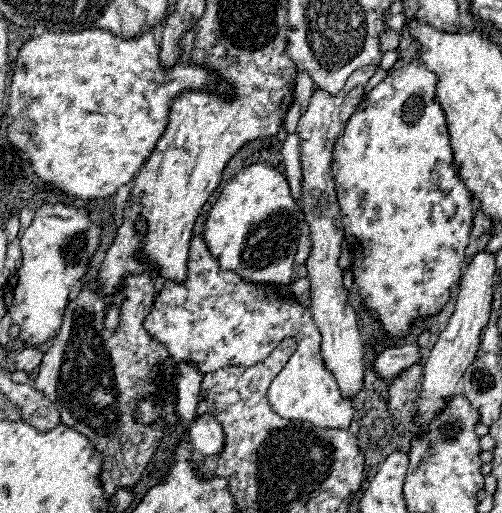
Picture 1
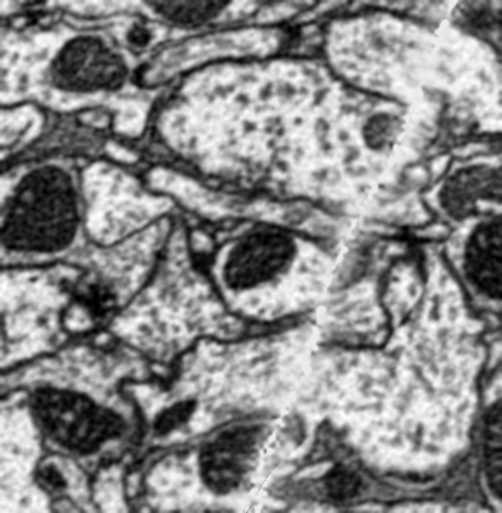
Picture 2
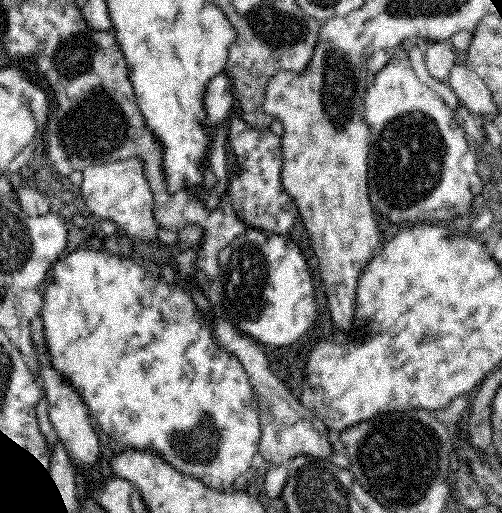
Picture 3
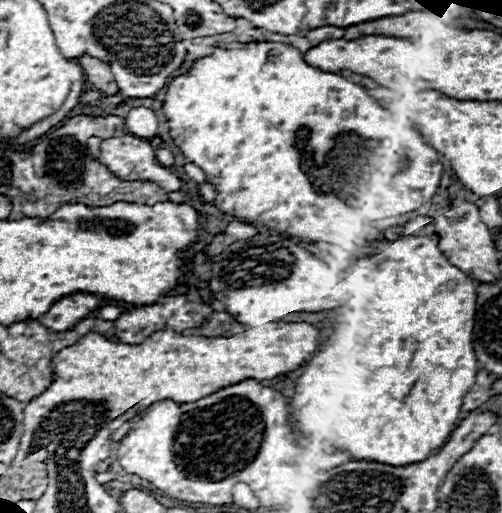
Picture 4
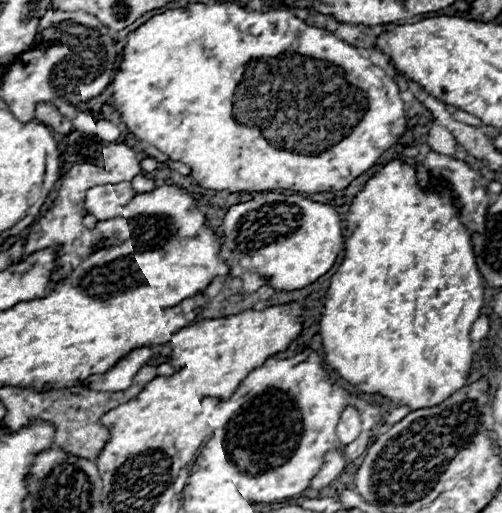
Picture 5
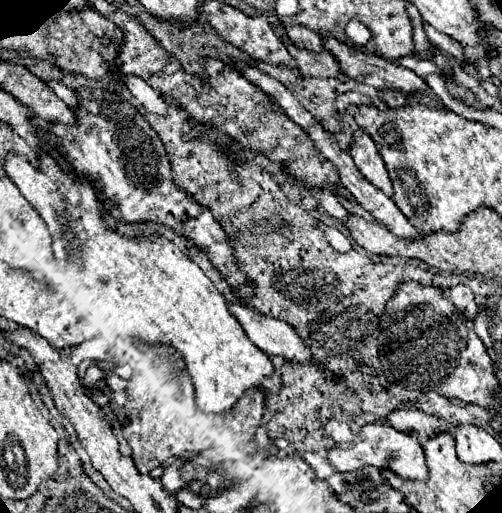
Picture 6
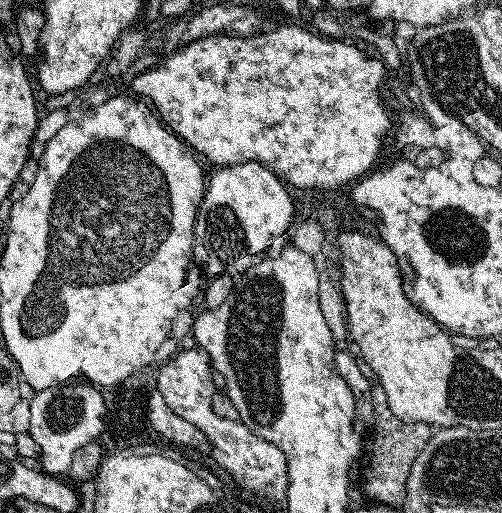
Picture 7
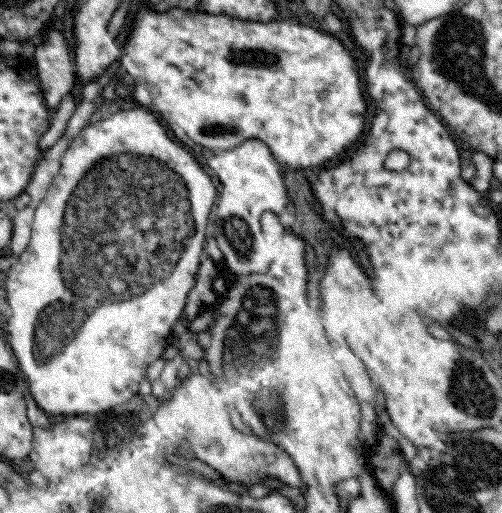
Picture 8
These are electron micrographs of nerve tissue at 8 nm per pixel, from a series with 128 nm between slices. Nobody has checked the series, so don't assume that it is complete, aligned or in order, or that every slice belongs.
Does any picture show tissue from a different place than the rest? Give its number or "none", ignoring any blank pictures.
6

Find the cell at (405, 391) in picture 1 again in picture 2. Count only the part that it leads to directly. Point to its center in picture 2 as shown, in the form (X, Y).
(96, 119)

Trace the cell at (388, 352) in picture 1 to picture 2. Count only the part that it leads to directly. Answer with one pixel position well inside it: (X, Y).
(64, 70)

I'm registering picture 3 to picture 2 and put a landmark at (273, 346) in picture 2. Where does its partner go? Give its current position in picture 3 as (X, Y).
(327, 249)

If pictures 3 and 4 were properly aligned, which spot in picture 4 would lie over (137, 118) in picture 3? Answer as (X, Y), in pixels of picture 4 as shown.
(65, 209)

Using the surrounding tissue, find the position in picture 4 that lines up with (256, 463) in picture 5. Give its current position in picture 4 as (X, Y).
(200, 469)

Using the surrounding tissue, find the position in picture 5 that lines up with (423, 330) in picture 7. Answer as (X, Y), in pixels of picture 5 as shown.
(185, 438)

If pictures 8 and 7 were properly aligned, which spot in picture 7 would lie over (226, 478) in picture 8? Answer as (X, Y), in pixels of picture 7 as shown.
(220, 462)

